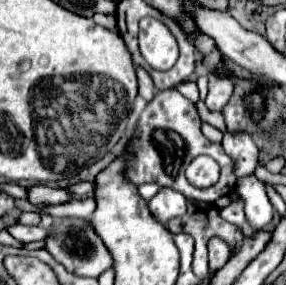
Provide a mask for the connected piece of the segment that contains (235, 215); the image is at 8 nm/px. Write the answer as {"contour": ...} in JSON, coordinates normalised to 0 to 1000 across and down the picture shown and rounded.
{"contour":[[[850,702],[808,709],[801,723],[773,730],[766,744],[773,744],[773,765],[780,765],[780,772],[794,772],[794,779],[808,779],[808,786],[843,793],[843,800],[850,800],[850,828],[885,828],[885,821],[892,821],[892,807],[885,807],[885,800],[864,786],[864,772],[857,772],[857,744],[850,744]]]}

